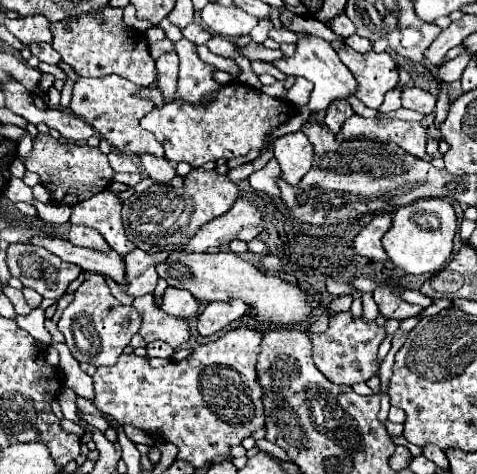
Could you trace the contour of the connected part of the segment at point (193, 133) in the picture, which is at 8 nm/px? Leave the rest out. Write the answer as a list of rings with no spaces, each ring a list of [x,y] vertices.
[[[230,83],[226,85],[226,93],[220,93],[220,99],[216,99],[216,103],[208,107],[208,111],[200,111],[200,107],[178,111],[152,111],[140,121],[140,125],[146,131],[154,133],[154,137],[162,143],[168,161],[186,161],[192,167],[202,167],[208,161],[242,157],[250,149],[260,151],[264,147],[266,135],[286,123],[292,113],[294,107],[286,105],[284,101],[272,99],[246,85]]]

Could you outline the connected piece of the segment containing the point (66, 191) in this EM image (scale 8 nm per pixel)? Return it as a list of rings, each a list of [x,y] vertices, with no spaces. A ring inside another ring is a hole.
[[[38,133],[32,139],[32,151],[24,159],[24,165],[28,171],[38,173],[40,183],[48,189],[56,205],[70,205],[70,207],[106,189],[114,177],[114,169],[110,167],[108,157],[98,147],[78,143],[62,145],[58,139],[52,139],[50,135],[42,133]]]

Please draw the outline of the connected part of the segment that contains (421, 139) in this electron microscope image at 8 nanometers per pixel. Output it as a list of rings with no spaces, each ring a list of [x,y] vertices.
[[[352,115],[342,127],[342,139],[376,139],[396,143],[414,157],[426,155],[426,129],[420,123],[400,119],[364,119]]]

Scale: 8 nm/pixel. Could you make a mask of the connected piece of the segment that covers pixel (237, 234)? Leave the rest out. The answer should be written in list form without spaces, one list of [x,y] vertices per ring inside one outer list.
[[[240,197],[228,211],[228,215],[222,215],[220,219],[214,219],[212,223],[204,225],[184,245],[184,249],[186,253],[194,253],[194,251],[206,251],[210,247],[228,245],[234,239],[252,241],[262,231],[264,231],[264,221],[258,207],[250,199]]]

